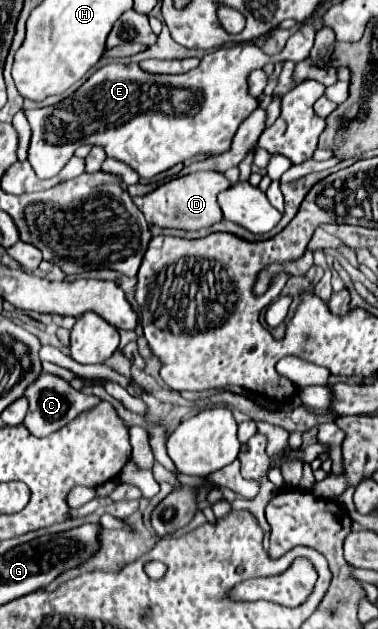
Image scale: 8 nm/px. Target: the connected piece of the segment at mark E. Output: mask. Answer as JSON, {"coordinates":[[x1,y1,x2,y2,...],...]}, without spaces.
{"coordinates":[[229,45,207,53,199,67,181,75,153,75,143,71,137,63,105,65,97,69,73,95,59,101,57,105,25,111,31,125,29,163,39,179,51,179,73,157,75,149,87,143,91,147,103,147,107,157,123,161,133,171,137,171,143,181,147,181,195,155,215,157,225,153,231,147,239,125,259,107,257,99,249,95,247,77,253,69,261,69,269,61,273,59,255,45]]}

